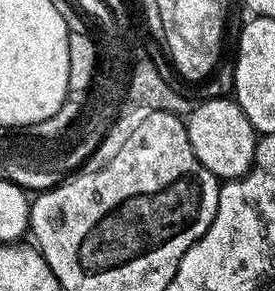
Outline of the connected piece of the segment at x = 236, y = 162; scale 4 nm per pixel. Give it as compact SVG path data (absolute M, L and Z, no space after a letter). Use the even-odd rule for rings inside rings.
M231 98L207 99L205 103L195 104L186 116L186 126L194 157L198 157L198 161L202 161L202 165L206 165L206 169L210 169L217 179L240 179L251 169L258 132Z

